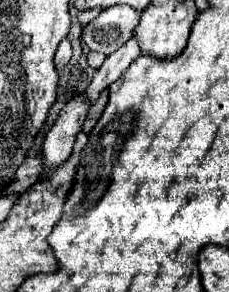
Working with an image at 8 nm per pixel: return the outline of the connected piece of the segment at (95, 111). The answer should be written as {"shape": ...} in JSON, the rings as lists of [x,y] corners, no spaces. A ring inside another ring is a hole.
{"shape":[[[104,91],[104,93],[98,97],[98,101],[88,109],[88,117],[86,117],[84,127],[82,127],[82,131],[84,131],[84,133],[90,133],[90,131],[92,131],[92,127],[98,123],[100,115],[104,113],[106,103],[108,103],[108,91]]]}

